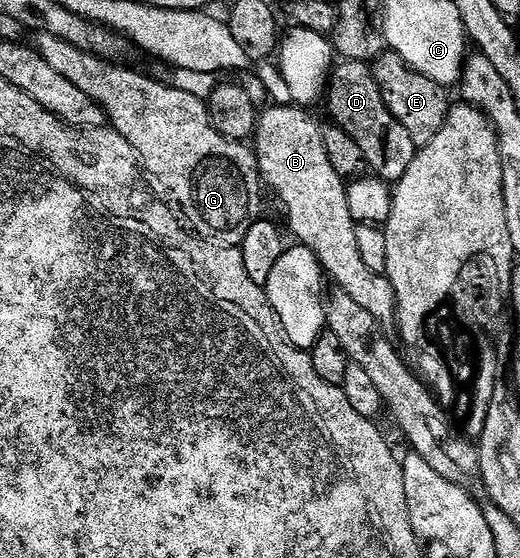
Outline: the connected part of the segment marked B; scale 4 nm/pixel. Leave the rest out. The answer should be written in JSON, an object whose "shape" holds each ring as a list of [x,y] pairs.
{"shape":[[[271,105],[268,106],[256,120],[256,132],[253,136],[253,149],[256,153],[256,159],[259,165],[259,174],[262,182],[266,184],[268,188],[271,187],[275,190],[275,195],[279,198],[279,203],[283,206],[283,211],[287,214],[287,227],[286,230],[296,235],[298,242],[302,246],[308,247],[309,250],[316,255],[317,261],[322,267],[322,271],[326,278],[330,280],[332,284],[337,285],[341,289],[345,289],[345,293],[349,293],[349,297],[353,297],[353,301],[358,301],[368,313],[373,313],[373,317],[377,317],[377,321],[384,325],[391,325],[395,323],[395,290],[393,285],[387,279],[386,275],[381,273],[373,273],[373,269],[367,268],[364,259],[361,257],[361,249],[357,246],[357,222],[353,219],[353,211],[349,209],[349,201],[347,200],[347,188],[348,184],[339,176],[337,169],[333,169],[332,164],[329,162],[329,156],[325,151],[325,145],[323,143],[323,137],[320,124],[317,125],[316,121],[310,116],[311,113],[304,108],[292,106]]]}

